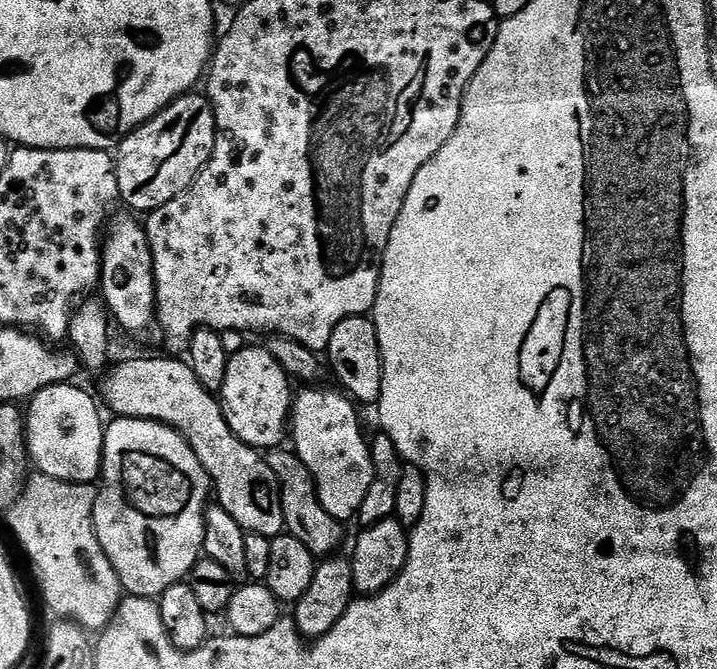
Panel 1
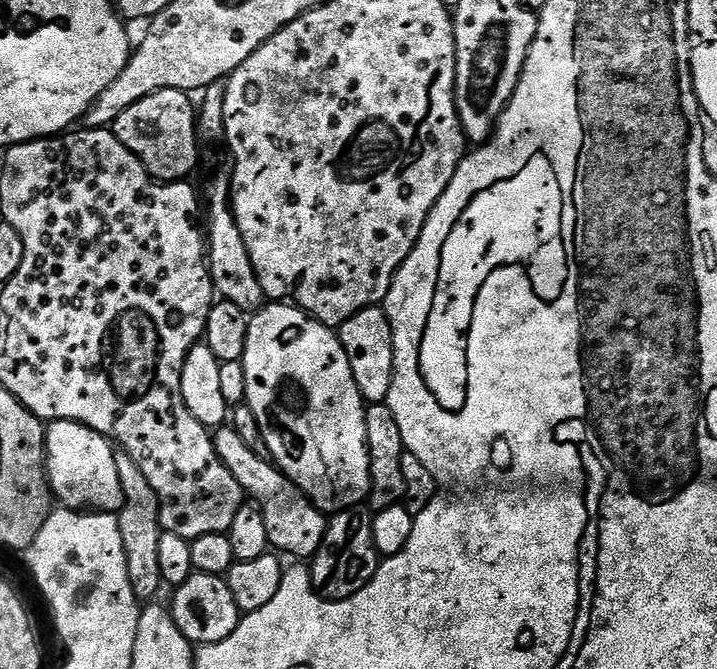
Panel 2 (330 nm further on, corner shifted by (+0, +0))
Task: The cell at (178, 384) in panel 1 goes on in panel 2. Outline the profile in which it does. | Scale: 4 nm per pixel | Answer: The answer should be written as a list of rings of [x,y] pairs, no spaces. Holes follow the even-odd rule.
[[[221,426],[215,429],[214,443],[218,458],[234,474],[234,478],[239,482],[249,497],[252,496],[261,512],[264,514],[266,522],[266,534],[268,543],[277,553],[285,554],[289,552],[292,556],[305,556],[311,558],[322,546],[322,538],[328,529],[328,520],[325,513],[321,512],[304,497],[300,487],[292,480],[288,479],[275,463],[259,458],[242,442],[242,438],[236,429],[231,426]]]

